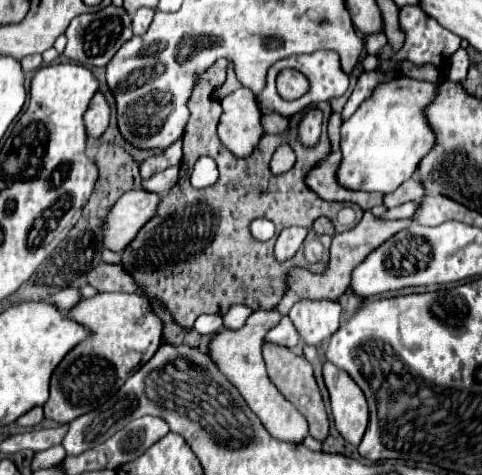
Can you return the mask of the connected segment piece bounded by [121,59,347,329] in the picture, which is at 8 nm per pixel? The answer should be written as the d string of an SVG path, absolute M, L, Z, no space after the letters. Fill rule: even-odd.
M219 59L213 67L209 67L201 75L197 87L193 89L193 95L189 99L191 117L189 117L189 123L187 123L185 133L183 133L183 161L181 161L179 181L165 197L161 197L161 203L159 203L155 219L151 219L139 231L135 241L123 251L123 261L121 261L123 267L129 271L129 275L135 279L135 283L139 285L141 293L147 299L151 299L151 297L161 299L167 305L167 309L173 313L175 321L181 323L187 329L193 327L195 319L203 311L205 313L215 313L215 315L225 315L227 309L231 305L237 305L237 303L247 305L253 311L273 309L279 303L279 299L283 299L283 295L287 291L287 277L289 277L291 269L303 267L303 269L309 269L311 273L323 273L327 269L327 263L307 265L303 255L295 255L291 261L277 263L275 257L273 257L273 245L275 245L277 235L273 239L269 239L269 241L257 241L251 235L251 231L249 231L249 225L251 225L253 219L269 219L269 221L275 223L277 233L281 233L281 229L293 227L293 225L311 227L313 219L325 215L325 217L329 217L335 223L335 231L337 233L347 229L347 227L339 225L337 219L335 219L337 211L341 207L345 207L345 203L323 201L305 183L307 171L311 171L311 167L315 167L315 163L321 163L331 153L331 143L329 143L327 133L323 133L323 137L319 139L315 149L301 147L297 143L297 139L295 139L295 133L291 133L291 137L293 137L291 141L289 141L289 135L279 135L279 133L263 135L261 141L259 141L259 147L247 159L235 159L231 155L231 151L227 151L221 145L221 141L217 137L217 123L219 123L219 117L221 117L221 103L215 99L215 89L219 89L223 85L223 67L227 67L227 61ZM281 143L291 143L291 147L293 147L293 151L297 155L297 163L295 163L295 167L291 171L287 171L283 175L273 175L271 169L269 169L269 161L271 161L271 155L275 153L275 149ZM203 155L209 155L209 157L215 159L215 163L219 167L219 179L211 187L193 189L191 183L189 183L189 175L193 171L195 161L199 157L203 157Z

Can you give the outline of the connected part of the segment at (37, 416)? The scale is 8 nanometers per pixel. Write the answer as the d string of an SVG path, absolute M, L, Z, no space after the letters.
M35 407L35 409L27 411L25 415L21 415L21 417L17 419L17 423L23 425L23 427L35 427L41 419L43 419L43 407Z

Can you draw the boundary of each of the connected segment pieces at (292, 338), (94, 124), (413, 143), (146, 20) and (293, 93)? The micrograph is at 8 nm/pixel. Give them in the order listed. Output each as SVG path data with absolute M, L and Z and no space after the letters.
M285 317L285 319L281 319L281 323L279 323L277 327L273 327L273 329L267 333L265 341L267 341L267 343L279 343L281 347L289 347L289 349L291 349L291 347L295 347L295 345L299 343L299 335L297 335L291 319Z
M101 91L95 93L95 97L89 103L89 109L85 113L85 127L89 137L101 137L105 129L109 127L109 117L111 117L111 107Z
M397 71L395 77L389 77L375 87L371 97L359 105L359 109L347 119L341 127L341 153L343 161L339 167L339 183L343 183L349 189L361 189L361 191L379 191L379 193L393 193L401 183L407 179L413 179L419 171L421 159L431 151L435 143L435 131L431 131L431 125L427 123L425 109L433 103L435 95L439 91L439 83L435 81L423 81L413 79L409 75L401 75Z
M147 7L139 9L139 11L133 15L133 35L137 35L137 37L139 37L139 35L145 35L151 19L153 19L153 9L147 9Z
M283 69L277 77L277 91L281 97L285 99L297 99L307 91L309 83L305 79L305 75L301 75L295 69Z

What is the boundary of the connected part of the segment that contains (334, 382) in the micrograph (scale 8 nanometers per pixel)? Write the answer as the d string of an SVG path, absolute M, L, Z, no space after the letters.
M329 361L323 363L323 381L329 391L331 413L337 431L351 445L359 445L369 421L369 411L363 391L345 371L341 371Z

